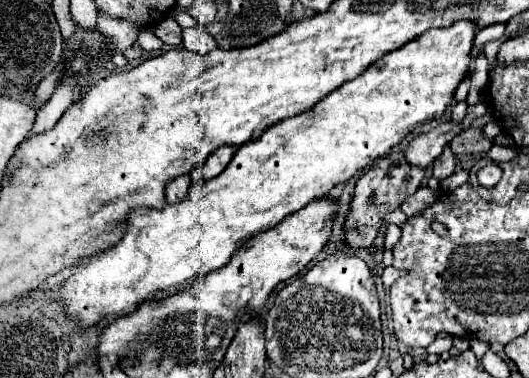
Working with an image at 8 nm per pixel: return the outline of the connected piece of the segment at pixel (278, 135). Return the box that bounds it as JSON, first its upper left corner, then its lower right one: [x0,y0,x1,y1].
[45,21,479,329]

